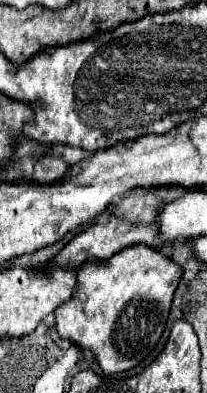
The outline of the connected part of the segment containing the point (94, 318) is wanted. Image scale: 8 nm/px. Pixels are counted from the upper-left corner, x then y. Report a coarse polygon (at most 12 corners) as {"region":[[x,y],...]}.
{"region":[[149,245],[77,271],[61,339],[105,375],[157,345],[183,269]]}

